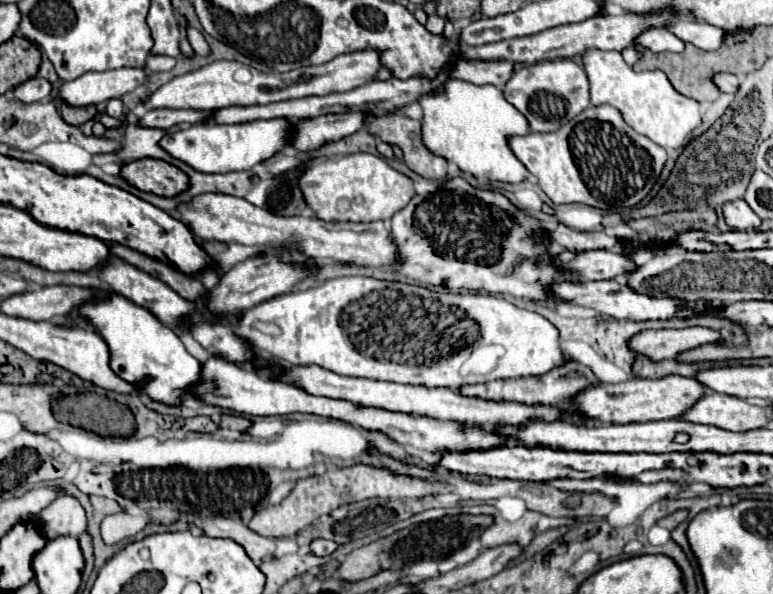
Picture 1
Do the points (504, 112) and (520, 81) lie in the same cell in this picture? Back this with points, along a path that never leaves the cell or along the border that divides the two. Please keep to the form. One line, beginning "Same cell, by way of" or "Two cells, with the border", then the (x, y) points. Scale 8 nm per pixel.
Two cells, with the border (501, 88), (505, 100), (527, 118), (530, 131)

